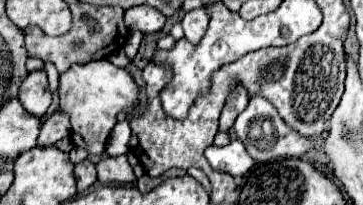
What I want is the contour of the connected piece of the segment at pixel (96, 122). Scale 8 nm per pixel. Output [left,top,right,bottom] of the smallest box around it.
[59,59,141,155]

